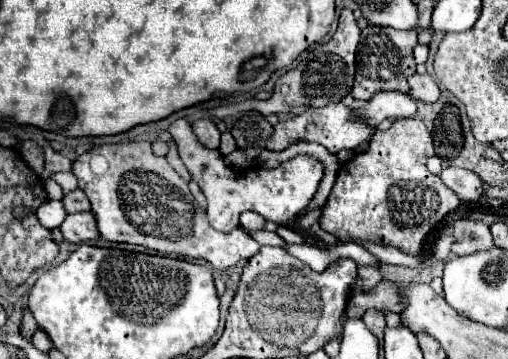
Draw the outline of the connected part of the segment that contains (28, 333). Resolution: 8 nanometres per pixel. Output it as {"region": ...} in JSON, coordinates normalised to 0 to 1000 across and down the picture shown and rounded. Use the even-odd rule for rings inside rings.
{"region":[[[47,852],[47,858],[43,858],[39,930],[43,930],[51,947],[59,947],[59,942],[63,942],[63,930],[67,930],[67,925],[75,925],[75,919],[79,919],[79,914],[75,914],[75,903],[71,903],[67,880],[59,880],[59,858],[55,858],[55,852]]]}

